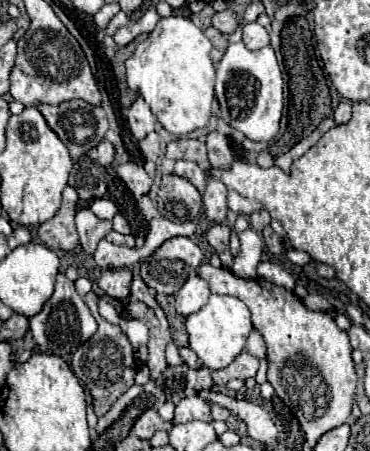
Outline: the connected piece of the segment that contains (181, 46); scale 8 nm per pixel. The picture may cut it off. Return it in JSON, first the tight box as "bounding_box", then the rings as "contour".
{"bounding_box":[126,16,216,136],"contour":[[[168,16],[156,24],[156,28],[148,34],[148,38],[142,44],[138,44],[134,54],[126,60],[126,80],[130,90],[138,92],[146,100],[158,122],[170,134],[184,136],[196,128],[204,128],[210,120],[210,106],[214,100],[214,80],[216,80],[210,50],[212,50],[210,40],[202,34],[202,30],[196,24],[192,24],[190,18]]]}

